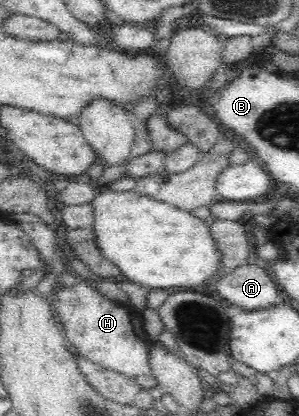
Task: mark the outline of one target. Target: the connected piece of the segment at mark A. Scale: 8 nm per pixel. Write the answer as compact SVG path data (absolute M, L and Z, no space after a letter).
M250 261L233 269L217 281L216 287L217 298L238 310L250 313L280 305L278 289L260 262Z

